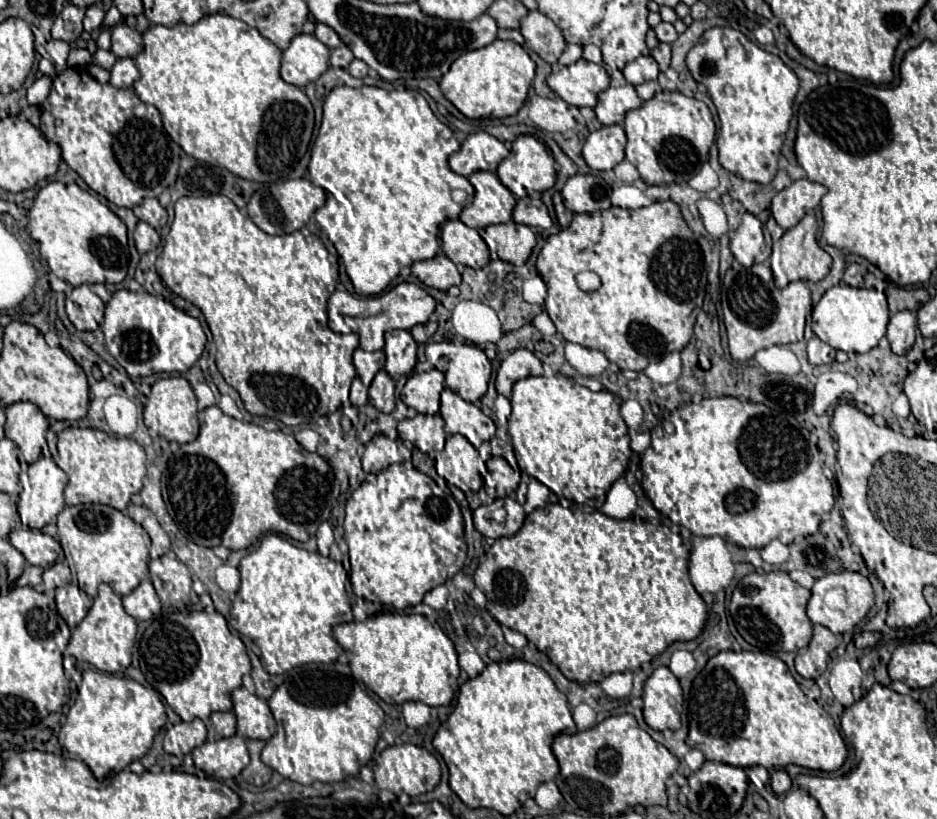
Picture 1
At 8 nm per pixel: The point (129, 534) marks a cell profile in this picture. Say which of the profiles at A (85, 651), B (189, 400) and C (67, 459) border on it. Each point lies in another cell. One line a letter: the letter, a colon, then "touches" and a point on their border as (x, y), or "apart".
A: touches (111, 589)
B: apart
C: touches (97, 503)

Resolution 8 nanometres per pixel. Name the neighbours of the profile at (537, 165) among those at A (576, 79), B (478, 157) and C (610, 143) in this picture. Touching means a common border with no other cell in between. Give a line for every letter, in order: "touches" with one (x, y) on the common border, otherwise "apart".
A: apart
B: touches (501, 161)
C: apart

